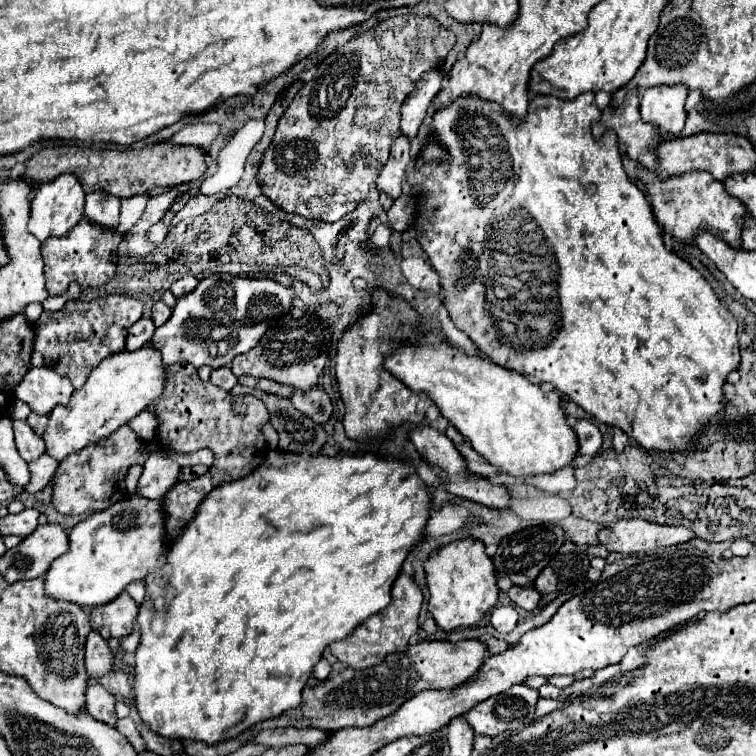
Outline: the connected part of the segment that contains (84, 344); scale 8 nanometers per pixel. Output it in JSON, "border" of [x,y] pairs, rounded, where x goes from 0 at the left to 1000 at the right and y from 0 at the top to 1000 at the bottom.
{"border":[[[146,389],[119,399],[93,397],[77,413],[58,410],[48,426],[48,463],[58,468],[61,481],[79,497],[90,497],[98,513],[108,513],[122,487],[140,471],[167,460],[167,444],[177,426],[188,421],[188,402],[175,392]]]}

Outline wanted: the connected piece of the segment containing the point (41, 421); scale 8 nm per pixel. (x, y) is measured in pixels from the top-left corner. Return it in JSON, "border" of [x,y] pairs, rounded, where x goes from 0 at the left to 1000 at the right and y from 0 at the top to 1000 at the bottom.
{"border":[[[40,545],[40,550],[34,553],[34,558],[40,561],[40,566],[42,566],[48,574],[58,574],[61,561],[63,561],[63,550],[50,550],[50,548]]]}

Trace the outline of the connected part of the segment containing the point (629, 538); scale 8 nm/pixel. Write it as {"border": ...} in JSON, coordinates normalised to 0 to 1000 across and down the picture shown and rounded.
{"border":[[[836,685],[836,688],[820,688],[799,698],[791,706],[791,712],[794,712],[794,722],[799,722],[804,730],[860,733],[868,725],[894,722],[915,714],[918,704],[905,696],[873,696],[857,688]]]}

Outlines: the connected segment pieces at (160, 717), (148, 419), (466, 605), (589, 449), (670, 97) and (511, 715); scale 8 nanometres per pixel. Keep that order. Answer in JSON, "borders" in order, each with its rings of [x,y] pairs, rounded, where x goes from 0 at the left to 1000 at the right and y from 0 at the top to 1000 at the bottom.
{"borders":[[[[360,595],[352,601],[349,614],[339,619],[331,630],[302,638],[291,646],[283,646],[275,659],[265,667],[259,683],[243,696],[238,712],[233,712],[230,722],[220,735],[220,749],[198,757],[190,765],[193,788],[185,799],[183,825],[185,825],[185,852],[180,860],[177,878],[177,923],[180,939],[188,955],[209,974],[233,976],[233,979],[262,979],[272,984],[286,984],[299,979],[302,974],[312,974],[336,958],[365,950],[378,939],[386,939],[397,931],[397,915],[405,907],[405,899],[413,892],[415,878],[426,870],[429,857],[460,841],[471,825],[484,820],[487,815],[508,807],[516,799],[516,775],[532,754],[532,743],[540,735],[542,725],[548,725],[556,712],[561,712],[563,690],[569,685],[566,677],[569,653],[563,640],[556,635],[545,611],[534,608],[511,608],[495,601],[466,603],[455,601],[450,606],[437,603],[413,603],[413,601],[384,601]]],[[[190,542],[185,550],[180,550],[172,558],[172,566],[188,579],[188,582],[201,582],[206,577],[206,566],[209,566],[209,553],[206,548],[201,548],[198,542]]],[[[614,712],[574,728],[561,746],[566,765],[566,808],[577,825],[595,836],[601,831],[630,828],[659,796],[659,775],[653,762],[653,746],[640,733],[640,720],[630,712]]],[[[765,556],[759,563],[765,579],[765,603],[786,603],[794,598],[796,590],[796,571],[780,556]]],[[[905,111],[862,114],[852,119],[847,130],[849,159],[865,161],[884,180],[897,180],[907,159],[907,146],[905,146],[907,124],[910,119],[905,116]]],[[[683,905],[672,910],[672,915],[630,931],[616,944],[616,952],[630,971],[653,976],[669,966],[688,966],[701,958],[706,950],[709,929],[712,913],[698,910],[696,905]]]]}

